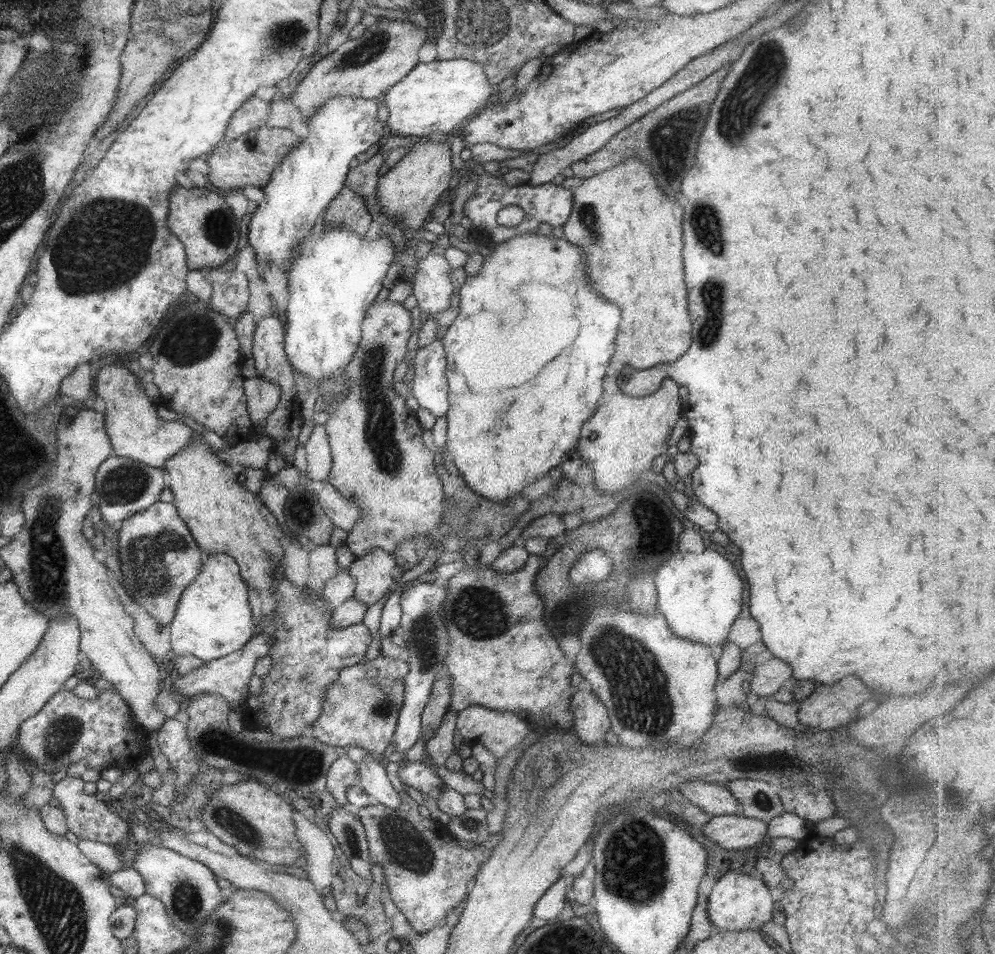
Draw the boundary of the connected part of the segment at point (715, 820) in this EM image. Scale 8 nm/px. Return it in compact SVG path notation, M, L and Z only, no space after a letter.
M737 815L713 816L700 827L702 834L726 850L759 847L766 836L767 823Z

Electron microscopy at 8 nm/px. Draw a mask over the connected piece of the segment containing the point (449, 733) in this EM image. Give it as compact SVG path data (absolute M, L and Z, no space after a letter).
M448 710L437 728L437 733L426 741L427 754L431 762L436 765L444 765L453 754L453 737L458 720L458 712Z

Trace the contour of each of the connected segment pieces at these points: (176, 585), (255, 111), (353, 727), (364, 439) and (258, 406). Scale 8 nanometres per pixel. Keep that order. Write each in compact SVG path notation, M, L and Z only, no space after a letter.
M155 502L141 513L124 519L117 527L118 556L122 560L125 591L160 627L170 625L182 593L198 577L206 554L196 544L173 503Z
M250 97L246 102L240 105L234 115L230 117L230 123L226 127L226 134L223 142L233 142L242 135L268 125L270 118L270 104L258 97Z
M381 654L365 664L343 669L329 685L323 700L322 714L313 722L313 738L345 750L350 746L382 756L394 740L400 710L404 705L403 680L409 672L404 658L388 658Z
M388 299L372 303L362 321L362 339L358 349L344 367L348 388L330 398L330 405L323 410L330 414L328 421L323 424L333 460L328 482L336 487L342 497L362 507L362 516L348 533L346 542L355 559L366 556L374 547L393 554L400 541L430 534L444 514L442 473L436 472L434 455L423 442L424 428L406 405L404 397L396 393L392 380L394 370L408 354L408 338L412 335L412 313L403 304Z
M258 376L246 378L243 389L251 421L255 426L264 423L268 415L277 409L282 391L274 381L268 381Z

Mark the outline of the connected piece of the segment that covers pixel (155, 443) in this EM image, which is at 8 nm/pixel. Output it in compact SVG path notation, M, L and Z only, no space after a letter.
M105 365L100 369L95 380L95 391L98 398L102 398L106 404L104 416L107 436L111 438L113 446L112 454L118 457L128 457L138 460L147 466L164 470L165 463L175 454L180 453L194 441L194 432L190 427L180 421L164 420L158 415L157 405L146 395L140 379L130 370L122 366Z

